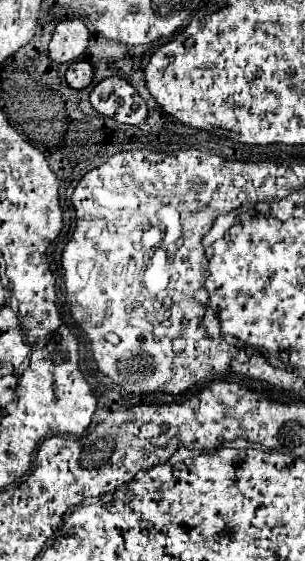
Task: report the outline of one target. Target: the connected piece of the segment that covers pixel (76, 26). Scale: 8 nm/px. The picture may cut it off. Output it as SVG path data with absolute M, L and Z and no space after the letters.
M63 20L57 24L53 32L53 40L49 44L51 60L55 62L71 62L87 50L89 30L83 20Z

